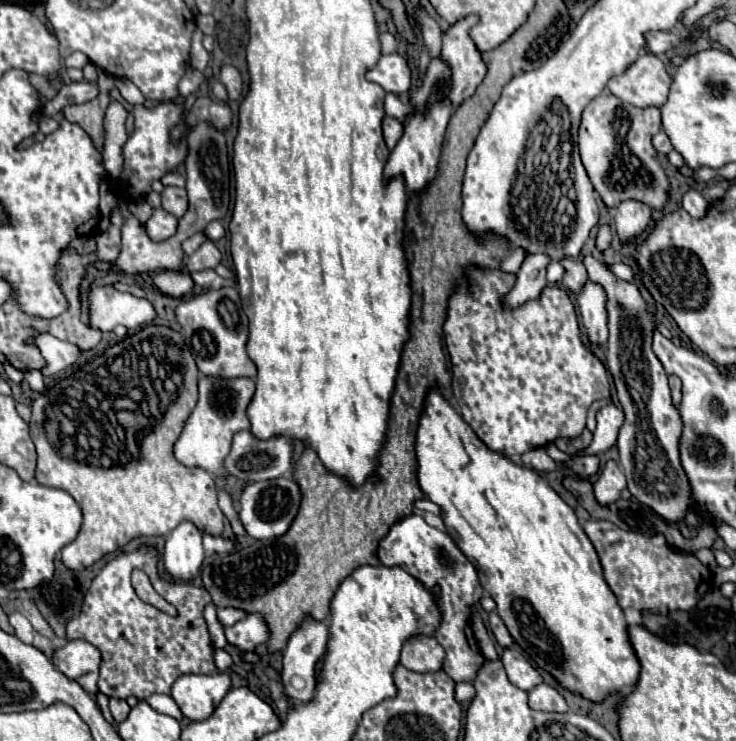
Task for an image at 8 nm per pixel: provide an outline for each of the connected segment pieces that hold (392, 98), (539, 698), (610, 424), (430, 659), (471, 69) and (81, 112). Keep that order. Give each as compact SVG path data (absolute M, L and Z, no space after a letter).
M386 93L386 99L384 99L384 111L392 117L398 117L400 121L408 115L408 105L404 105L398 95L394 93Z
M540 683L538 687L534 687L528 693L528 699L530 699L530 707L538 709L538 711L558 711L558 713L568 711L566 699L554 687L550 687L546 683Z
M606 405L596 413L598 419L598 427L594 431L594 439L590 443L590 447L586 451L582 451L582 455L596 455L596 453L604 453L606 449L610 449L612 445L616 445L616 437L618 431L624 423L624 411L618 409L616 405Z
M414 635L410 637L400 653L400 663L416 673L432 673L442 667L444 649L434 637Z
M468 15L450 25L450 29L442 35L442 57L452 67L452 87L448 91L452 107L468 99L486 75L482 51L470 37L470 29L478 25L478 21L478 15Z
M100 91L100 95L88 103L82 105L68 105L64 107L64 117L70 123L80 125L92 139L94 147L102 153L104 151L104 117L106 117L106 109L110 105L110 97L108 91Z

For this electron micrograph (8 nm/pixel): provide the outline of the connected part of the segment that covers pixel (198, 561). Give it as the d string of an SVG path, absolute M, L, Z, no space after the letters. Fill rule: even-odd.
M182 521L168 535L162 557L172 579L192 581L206 557L200 529L192 521Z

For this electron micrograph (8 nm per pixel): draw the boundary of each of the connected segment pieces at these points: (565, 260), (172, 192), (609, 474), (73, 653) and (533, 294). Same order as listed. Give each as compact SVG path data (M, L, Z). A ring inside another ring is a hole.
M562 257L560 263L562 263L562 267L566 269L564 279L562 279L564 287L578 293L578 291L580 291L580 285L584 285L584 281L588 279L586 269L584 269L580 257L576 257L576 259L572 259L572 257Z
M164 187L164 191L162 191L162 207L168 213L172 213L174 217L182 217L182 213L186 213L186 209L188 209L186 189Z
M608 459L606 465L598 473L598 481L594 483L596 499L602 505L610 505L612 501L616 501L620 497L620 491L624 487L626 487L626 481L624 481L624 473L622 473L620 465L614 459Z
M70 639L64 647L54 651L52 663L64 675L78 681L86 693L94 695L98 691L96 683L98 683L102 655L92 643L82 639Z
M534 253L528 255L518 271L518 281L512 289L512 293L508 293L504 297L504 305L508 309L520 307L522 303L536 299L540 295L540 291L546 287L546 267L550 263L550 257L546 253Z

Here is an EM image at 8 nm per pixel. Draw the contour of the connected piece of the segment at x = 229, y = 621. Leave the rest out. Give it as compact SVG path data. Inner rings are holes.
M226 607L226 609L218 609L218 621L222 627L232 627L234 623L242 621L248 613L244 609L234 609L234 607Z

